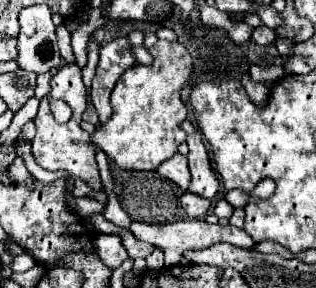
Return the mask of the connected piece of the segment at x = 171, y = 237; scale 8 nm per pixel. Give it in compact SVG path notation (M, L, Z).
M190 218L190 220L180 220L180 222L172 222L172 224L144 224L144 222L132 222L130 226L130 232L142 240L142 242L148 242L152 246L160 246L164 248L164 254L166 254L166 264L178 264L180 258L182 258L182 252L186 250L198 250L198 248L208 248L210 244L216 244L216 242L228 242L228 244L234 244L234 246L240 246L240 248L248 248L252 250L256 246L256 242L240 228L228 224L228 226L220 226L220 224L208 224L200 218Z

